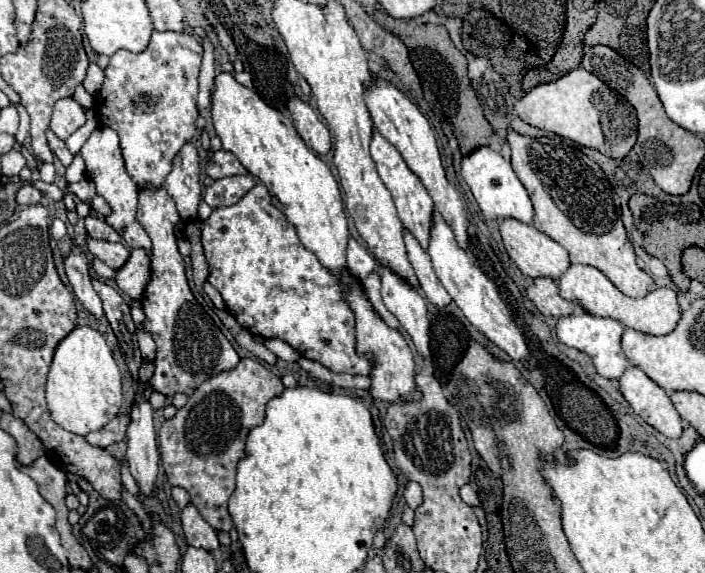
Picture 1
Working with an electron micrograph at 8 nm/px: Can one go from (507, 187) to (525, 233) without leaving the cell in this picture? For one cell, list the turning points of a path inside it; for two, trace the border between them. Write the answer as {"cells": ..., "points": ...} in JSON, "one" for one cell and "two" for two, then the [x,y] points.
{"cells":"two","points":[[499,221],[500,219],[505,218],[515,218],[515,220],[519,220],[519,222],[524,222],[525,224],[532,224]]}

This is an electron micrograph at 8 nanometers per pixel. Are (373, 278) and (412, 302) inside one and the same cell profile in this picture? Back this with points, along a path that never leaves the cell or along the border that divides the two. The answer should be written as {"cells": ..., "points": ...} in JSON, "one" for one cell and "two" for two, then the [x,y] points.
{"cells":"two","points":[[379,270],[381,279],[380,293],[382,296],[383,304],[387,307],[387,310],[399,321],[401,329]]}

